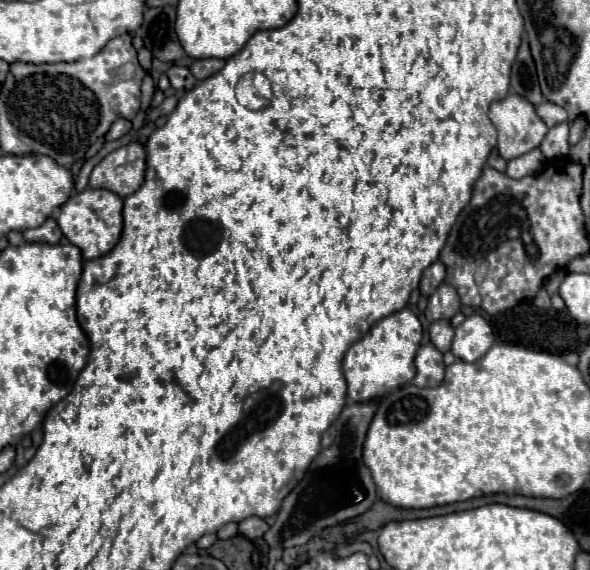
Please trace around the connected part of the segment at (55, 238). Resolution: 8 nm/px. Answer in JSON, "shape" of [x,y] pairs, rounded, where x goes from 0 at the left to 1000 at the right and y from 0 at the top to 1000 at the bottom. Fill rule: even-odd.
{"shape":[[[88,381],[78,384],[75,395],[68,395],[61,402],[44,402],[37,412],[41,412],[44,423],[71,423],[71,426],[81,426],[81,430],[95,430],[105,419],[105,405],[98,402],[98,395]]]}

